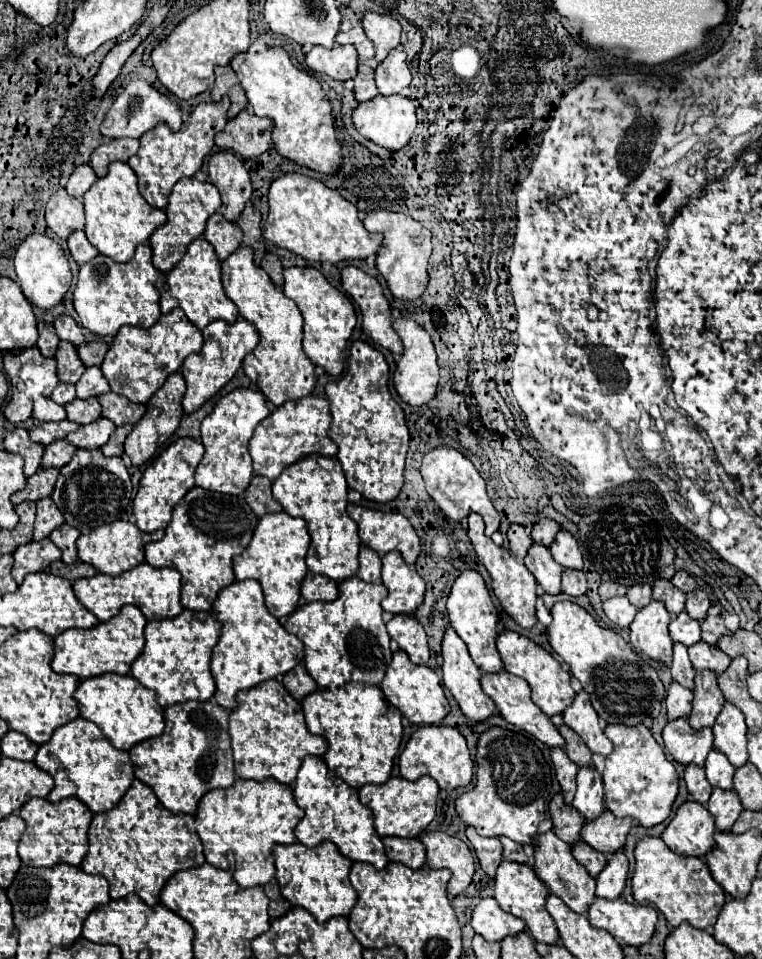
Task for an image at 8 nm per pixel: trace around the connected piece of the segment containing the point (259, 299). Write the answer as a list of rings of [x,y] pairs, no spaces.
[[[246,244],[222,262],[222,282],[226,296],[236,304],[240,316],[252,322],[260,334],[260,344],[244,358],[242,368],[246,376],[262,390],[266,400],[276,406],[312,394],[316,372],[314,364],[302,350],[302,314],[298,306],[294,306],[294,302],[274,286],[270,276],[254,264],[254,252]]]

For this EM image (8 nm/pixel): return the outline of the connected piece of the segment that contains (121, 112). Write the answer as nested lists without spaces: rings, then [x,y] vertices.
[[[132,80],[132,82],[128,82],[128,86],[114,100],[112,108],[108,110],[108,114],[106,114],[106,118],[104,118],[102,126],[100,126],[100,132],[106,138],[140,138],[148,130],[156,128],[160,122],[164,122],[170,130],[178,132],[180,126],[182,126],[182,110],[180,110],[180,106],[174,100],[170,100],[168,96],[160,94],[148,82]]]

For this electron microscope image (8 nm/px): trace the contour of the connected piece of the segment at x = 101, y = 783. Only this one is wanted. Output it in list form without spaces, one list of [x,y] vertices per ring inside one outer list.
[[[76,718],[70,724],[60,726],[52,734],[50,742],[40,746],[34,762],[56,782],[56,786],[48,794],[50,802],[60,802],[62,798],[74,796],[82,800],[94,814],[112,810],[134,780],[130,754],[126,750],[114,748],[104,732],[94,722],[84,718]]]

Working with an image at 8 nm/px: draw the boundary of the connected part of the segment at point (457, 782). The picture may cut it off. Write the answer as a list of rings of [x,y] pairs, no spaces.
[[[422,726],[408,740],[404,752],[398,760],[400,774],[406,780],[418,780],[420,776],[432,776],[442,790],[464,788],[472,782],[474,762],[470,758],[464,736],[456,728],[448,726]]]

